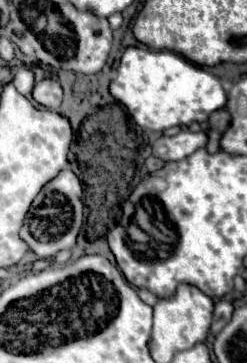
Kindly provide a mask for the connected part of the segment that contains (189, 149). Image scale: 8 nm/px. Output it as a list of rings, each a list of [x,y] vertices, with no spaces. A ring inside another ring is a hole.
[[[180,131],[172,137],[162,135],[160,139],[156,139],[156,143],[152,145],[152,153],[164,161],[174,161],[174,159],[184,159],[188,155],[192,155],[198,147],[204,147],[208,141],[206,131]]]

